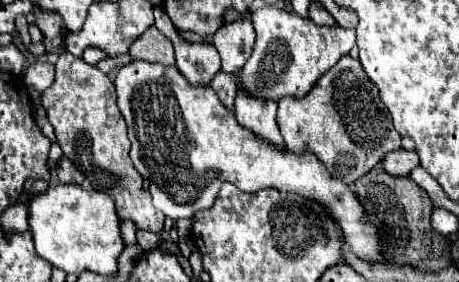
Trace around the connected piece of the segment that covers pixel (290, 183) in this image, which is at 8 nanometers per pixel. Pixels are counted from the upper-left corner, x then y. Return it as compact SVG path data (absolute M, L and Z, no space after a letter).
M134 60L120 68L116 80L116 104L128 124L128 138L132 142L130 158L138 172L148 182L148 190L152 194L154 206L164 212L172 220L192 218L198 210L206 210L214 204L214 198L222 186L222 182L232 182L236 188L244 192L258 192L262 188L278 188L280 192L298 194L302 198L314 200L322 204L328 216L342 228L342 242L350 246L350 250L364 262L376 264L392 264L382 250L382 238L378 234L376 224L368 218L364 206L360 204L356 192L344 184L342 180L330 176L324 164L312 152L292 152L288 148L278 148L268 140L260 138L248 128L242 128L236 122L232 110L228 110L216 96L210 86L194 86L190 84L176 66L162 66L158 62Z

